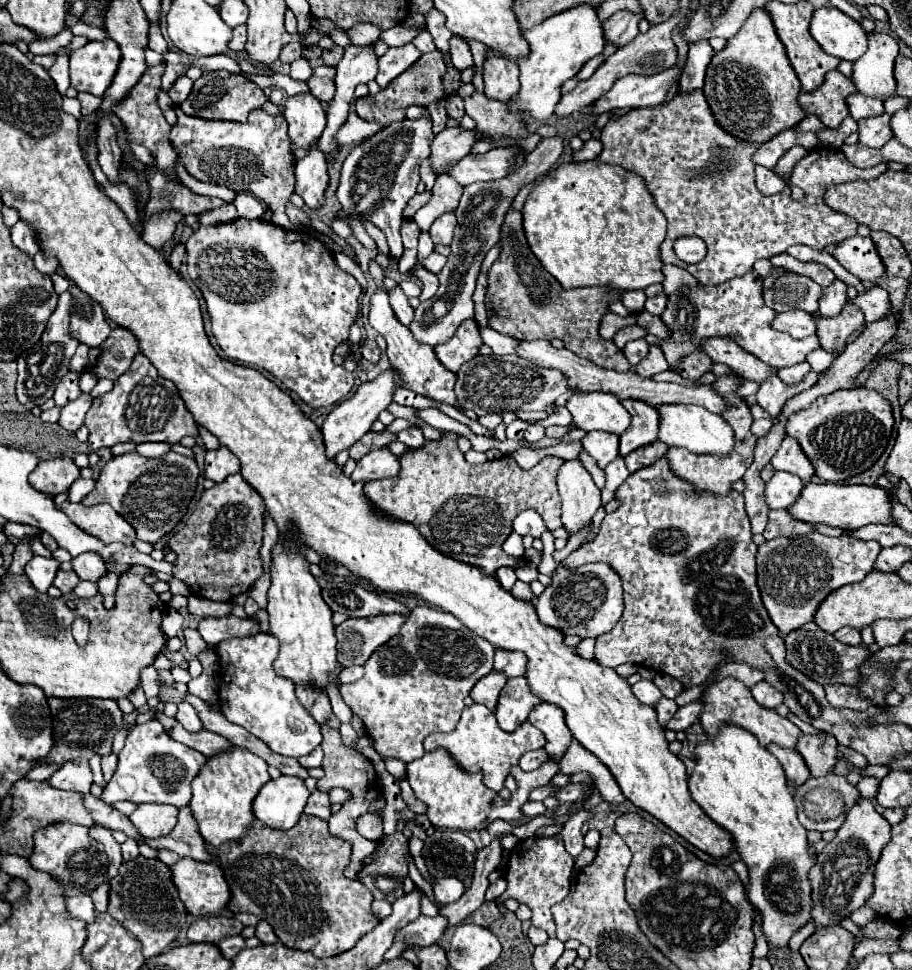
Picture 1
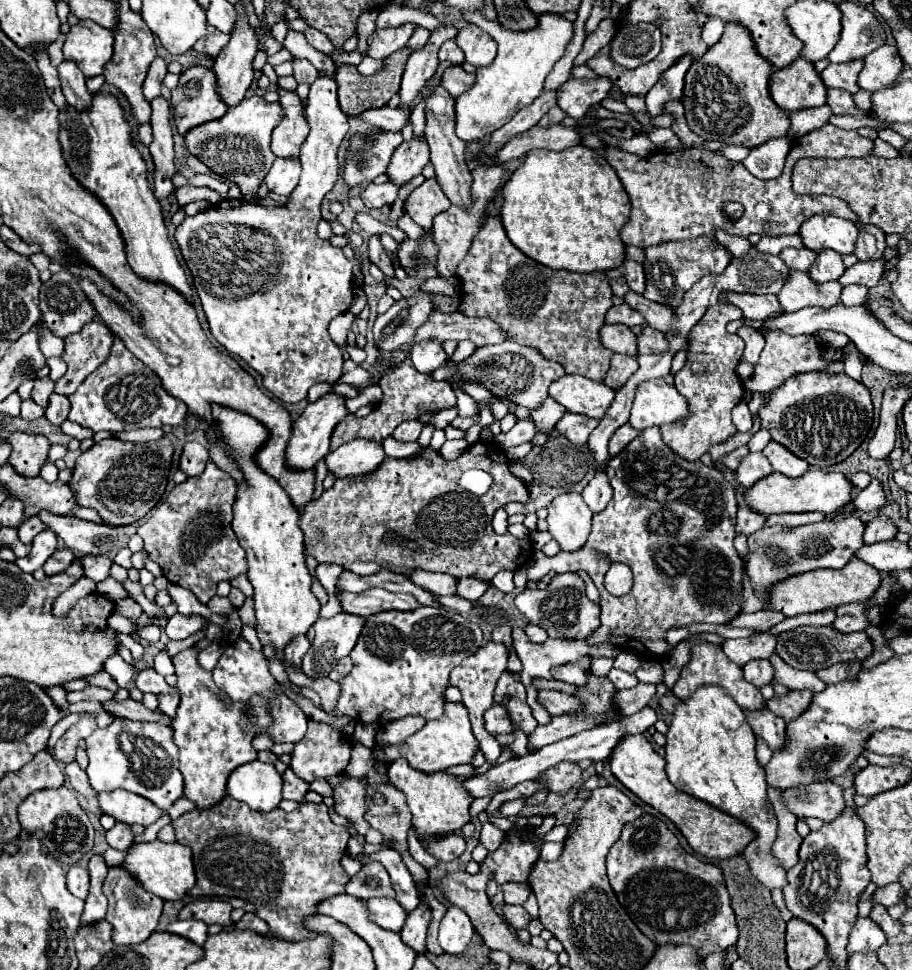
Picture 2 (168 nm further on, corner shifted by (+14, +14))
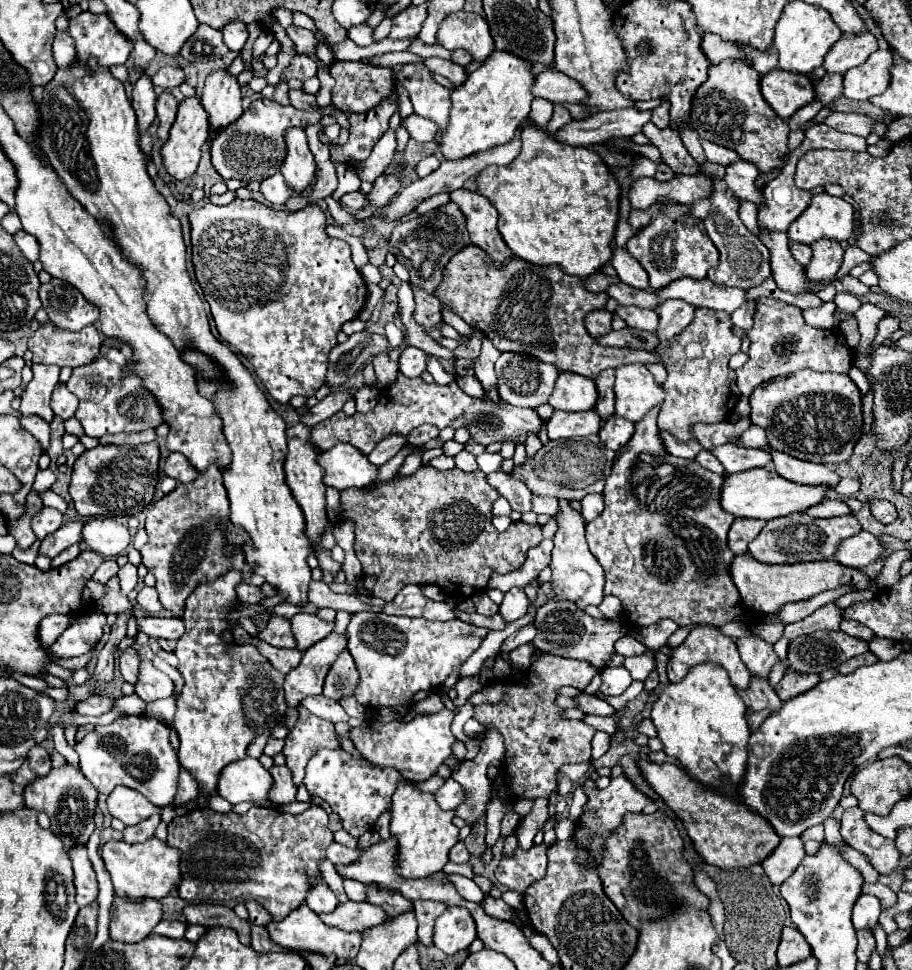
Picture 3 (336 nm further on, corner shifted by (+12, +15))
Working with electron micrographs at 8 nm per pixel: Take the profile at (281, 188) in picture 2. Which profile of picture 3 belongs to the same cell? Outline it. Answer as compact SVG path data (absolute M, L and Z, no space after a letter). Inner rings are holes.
M277 172L275 176L271 176L271 178L261 182L260 194L266 203L273 205L272 207L283 206L293 196L293 192L287 186L287 182L285 182L281 172Z

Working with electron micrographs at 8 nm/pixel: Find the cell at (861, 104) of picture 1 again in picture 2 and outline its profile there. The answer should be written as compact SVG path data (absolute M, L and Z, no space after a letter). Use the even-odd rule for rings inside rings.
M863 59L857 61L849 61L849 63L829 63L829 67L821 73L821 79L825 83L825 87L835 87L835 89L845 89L849 93L857 93L859 85L857 85L857 75L863 67Z

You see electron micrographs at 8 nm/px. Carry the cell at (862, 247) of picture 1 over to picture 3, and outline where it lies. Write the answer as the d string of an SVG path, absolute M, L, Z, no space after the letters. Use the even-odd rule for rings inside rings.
M827 192L813 194L811 208L791 224L787 236L801 244L813 244L821 238L845 242L853 236L853 206Z

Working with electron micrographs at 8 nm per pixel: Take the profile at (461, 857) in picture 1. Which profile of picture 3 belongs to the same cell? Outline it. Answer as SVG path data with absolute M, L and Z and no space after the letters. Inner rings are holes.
M459 840L451 850L449 850L449 860L451 862L467 862L469 860L469 852L463 840Z

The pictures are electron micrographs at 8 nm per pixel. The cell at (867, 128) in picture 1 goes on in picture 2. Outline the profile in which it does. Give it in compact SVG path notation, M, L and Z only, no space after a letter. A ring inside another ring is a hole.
M829 89L827 91L827 105L831 107L831 111L835 115L865 115L861 113L855 103L853 103L853 95L845 93L843 89Z

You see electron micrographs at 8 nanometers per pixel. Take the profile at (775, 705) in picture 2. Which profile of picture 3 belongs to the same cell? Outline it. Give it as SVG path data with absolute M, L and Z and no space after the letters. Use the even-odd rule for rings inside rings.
M789 672L783 676L783 680L775 686L775 692L777 696L787 702L807 690L811 690L813 686L817 686L821 680L817 674L795 674L795 672Z

